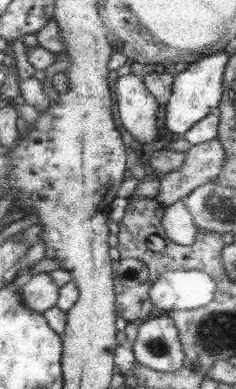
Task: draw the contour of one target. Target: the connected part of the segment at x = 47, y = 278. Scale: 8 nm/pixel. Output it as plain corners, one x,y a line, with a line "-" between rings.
39,272
20,288
24,302
32,310
45,313
58,305
61,287
47,272

